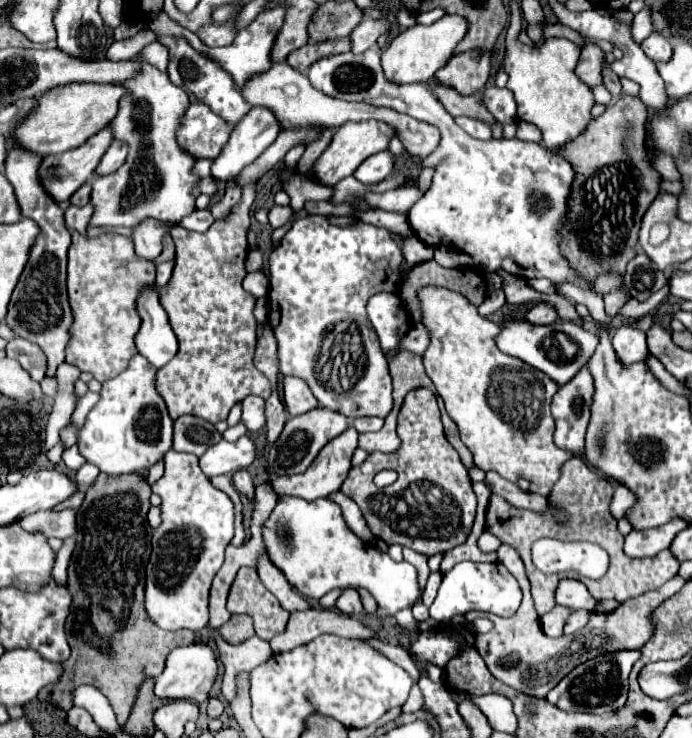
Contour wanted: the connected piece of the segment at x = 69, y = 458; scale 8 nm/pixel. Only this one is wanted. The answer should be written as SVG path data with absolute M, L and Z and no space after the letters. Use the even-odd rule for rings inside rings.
M73 445L71 449L67 449L67 451L63 451L63 461L65 461L65 465L69 467L69 469L79 469L81 465L85 465L85 459L79 455L79 451L77 451L77 447Z

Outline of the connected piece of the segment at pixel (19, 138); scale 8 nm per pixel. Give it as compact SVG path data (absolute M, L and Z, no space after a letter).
M69 83L55 87L37 99L37 109L25 121L17 123L13 139L21 149L37 155L57 155L75 149L113 121L123 93L125 89L117 83Z

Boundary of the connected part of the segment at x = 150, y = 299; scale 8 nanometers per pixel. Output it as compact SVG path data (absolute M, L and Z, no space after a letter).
M145 289L139 297L139 315L143 319L135 337L137 351L157 369L169 363L177 353L177 339L167 321L167 313L159 303L159 293Z

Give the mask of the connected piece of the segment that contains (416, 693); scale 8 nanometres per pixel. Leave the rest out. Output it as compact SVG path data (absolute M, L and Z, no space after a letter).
M415 685L415 687L411 689L411 695L409 695L409 699L407 699L407 701L405 701L405 705L403 705L403 713L413 713L413 711L421 709L421 705L423 705L421 689Z

